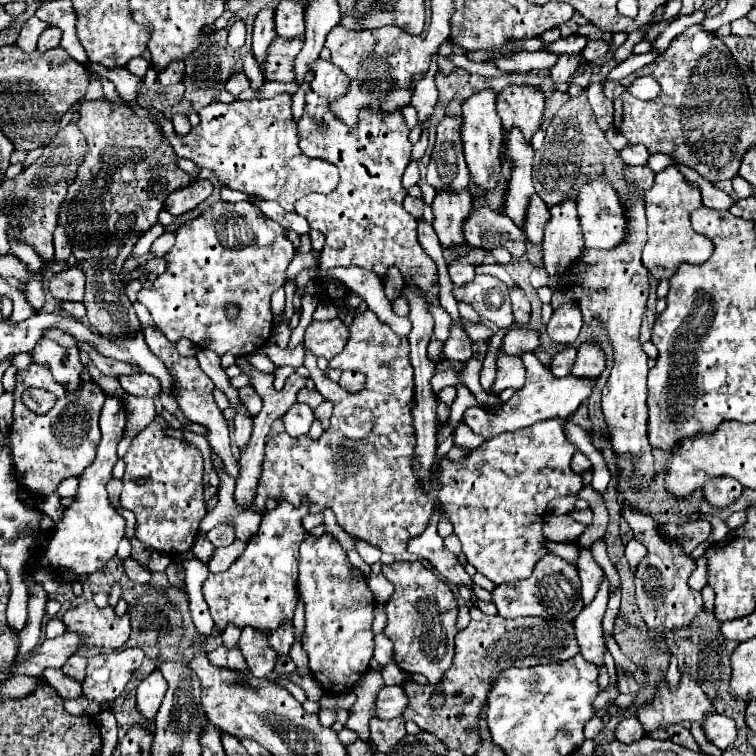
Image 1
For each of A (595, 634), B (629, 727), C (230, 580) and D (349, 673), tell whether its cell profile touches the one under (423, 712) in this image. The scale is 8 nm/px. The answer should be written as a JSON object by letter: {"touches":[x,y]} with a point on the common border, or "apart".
{"A":{"touches":[576,637]},"B":"apart","C":"apart","D":"apart"}

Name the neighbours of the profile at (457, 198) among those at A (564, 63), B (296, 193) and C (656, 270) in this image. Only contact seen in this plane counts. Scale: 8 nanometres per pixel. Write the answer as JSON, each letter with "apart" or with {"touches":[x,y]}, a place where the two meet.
{"A":"apart","B":"apart","C":"apart"}

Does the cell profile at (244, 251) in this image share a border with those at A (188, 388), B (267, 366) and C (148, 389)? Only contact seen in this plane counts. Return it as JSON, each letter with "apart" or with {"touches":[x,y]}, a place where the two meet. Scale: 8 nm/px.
{"A":{"touches":[164,334]},"B":{"touches":[253,350]},"C":"apart"}

